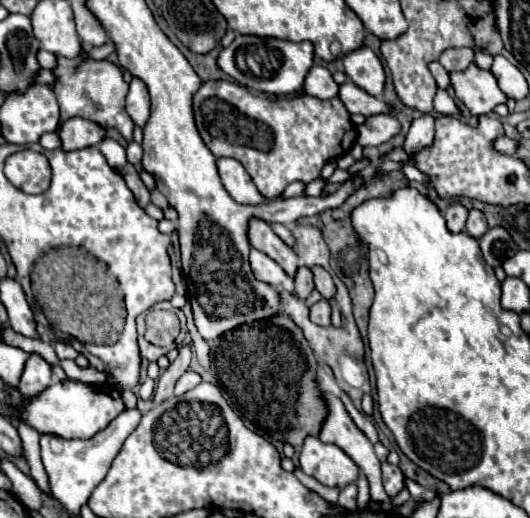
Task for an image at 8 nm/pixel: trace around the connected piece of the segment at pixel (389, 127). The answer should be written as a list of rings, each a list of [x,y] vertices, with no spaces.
[[[376,114],[366,118],[364,124],[358,126],[358,144],[360,146],[380,146],[394,138],[400,132],[400,124],[396,118],[388,114]]]

